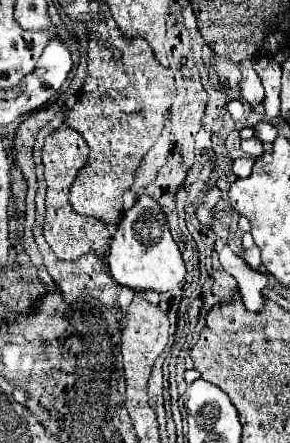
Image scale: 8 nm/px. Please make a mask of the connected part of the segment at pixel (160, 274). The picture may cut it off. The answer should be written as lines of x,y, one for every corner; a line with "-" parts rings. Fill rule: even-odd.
146,193
138,197
134,207
126,211
122,221
118,223
116,235
112,237
110,243
108,271
118,285
138,291
156,291
156,293
170,291
186,275
182,253
178,251
178,245
170,235
166,217
160,205

